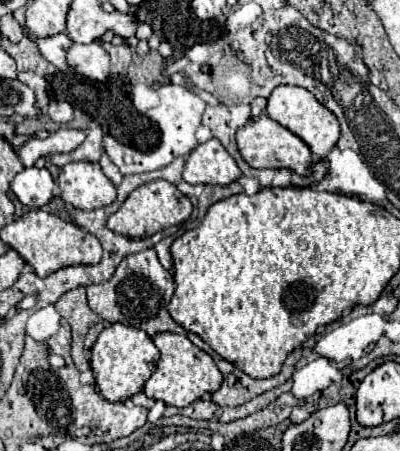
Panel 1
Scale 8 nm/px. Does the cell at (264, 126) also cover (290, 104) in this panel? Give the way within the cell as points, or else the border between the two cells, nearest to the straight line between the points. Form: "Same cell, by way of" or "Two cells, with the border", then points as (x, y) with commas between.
Two cells, with the border (265, 113), (267, 113), (269, 118), (272, 118), (281, 126), (293, 132), (295, 136), (301, 138), (311, 149), (312, 157), (315, 160)

